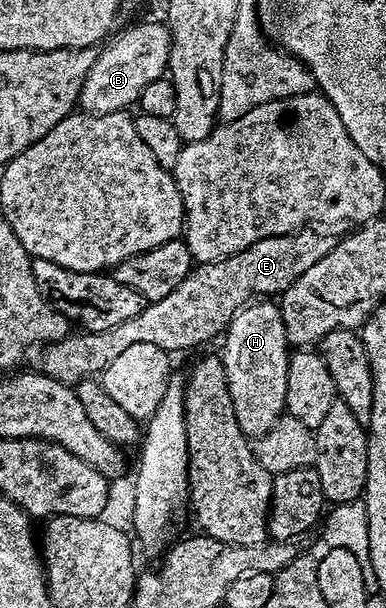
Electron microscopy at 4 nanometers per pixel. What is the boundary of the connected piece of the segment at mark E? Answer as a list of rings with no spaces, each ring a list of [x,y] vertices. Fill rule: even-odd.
[[[306,227],[293,234],[274,235],[262,238],[253,245],[241,250],[240,253],[231,254],[215,262],[194,264],[185,280],[173,289],[172,293],[163,297],[160,301],[144,304],[136,317],[123,321],[111,329],[99,331],[77,331],[77,334],[69,333],[65,338],[55,343],[44,344],[38,351],[37,365],[38,374],[53,377],[67,386],[78,386],[84,379],[100,374],[107,365],[116,359],[126,348],[134,343],[152,343],[165,352],[175,353],[183,349],[189,349],[195,345],[205,343],[213,338],[216,339],[225,331],[238,310],[254,299],[260,297],[273,297],[287,291],[289,285],[301,277],[306,270],[317,261],[332,251],[334,244],[325,235],[315,233],[314,228]]]

